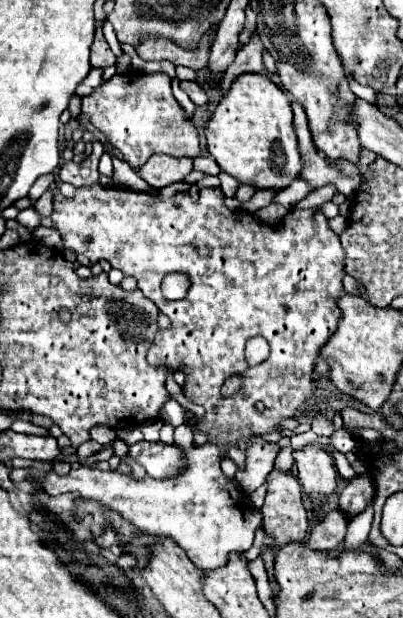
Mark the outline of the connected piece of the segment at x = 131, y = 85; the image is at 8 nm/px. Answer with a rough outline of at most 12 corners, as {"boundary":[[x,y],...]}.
{"boundary":[[165,73],[115,75],[83,97],[95,125],[139,169],[191,157],[199,139]]}

